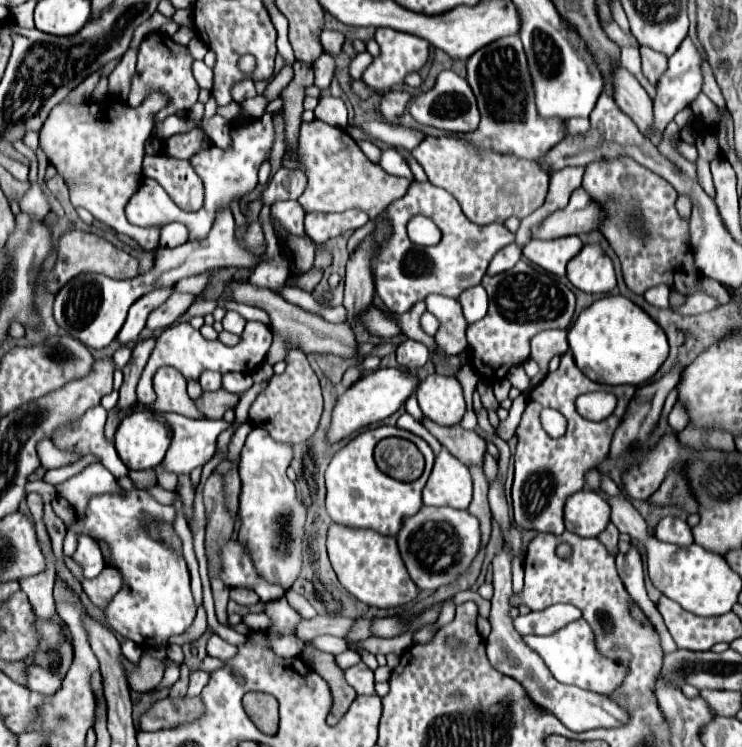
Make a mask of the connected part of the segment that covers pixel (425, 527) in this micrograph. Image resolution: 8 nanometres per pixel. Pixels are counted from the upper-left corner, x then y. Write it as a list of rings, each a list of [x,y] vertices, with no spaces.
[[[420,507],[416,515],[402,521],[396,541],[402,561],[418,589],[436,591],[468,571],[478,553],[480,527],[478,519],[468,511],[452,507]]]

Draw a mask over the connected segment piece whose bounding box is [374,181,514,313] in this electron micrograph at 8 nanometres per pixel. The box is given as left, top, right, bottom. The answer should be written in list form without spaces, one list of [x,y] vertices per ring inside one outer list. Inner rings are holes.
[[[418,183],[410,185],[404,199],[390,203],[388,217],[392,223],[392,237],[382,243],[374,253],[374,279],[376,293],[382,297],[384,305],[394,313],[410,311],[418,301],[424,301],[426,295],[438,293],[446,297],[458,297],[464,289],[474,287],[482,281],[488,263],[492,257],[506,245],[514,241],[514,233],[510,233],[504,225],[476,225],[472,223],[460,209],[458,201],[444,189]],[[424,206],[430,206],[428,214],[440,228],[442,238],[434,247],[422,247],[408,239],[406,225],[414,215],[420,215]]]

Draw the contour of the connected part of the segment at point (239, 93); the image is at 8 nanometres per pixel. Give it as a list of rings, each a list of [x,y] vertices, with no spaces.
[[[242,79],[242,81],[234,83],[234,87],[232,87],[232,99],[236,103],[242,103],[244,99],[250,99],[250,97],[256,97],[256,89],[254,89],[254,83],[250,79]]]

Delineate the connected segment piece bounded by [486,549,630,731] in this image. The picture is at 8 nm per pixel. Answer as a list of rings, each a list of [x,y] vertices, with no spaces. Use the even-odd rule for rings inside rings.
[[[502,549],[494,561],[494,597],[492,597],[492,611],[490,611],[490,625],[492,625],[492,633],[486,639],[486,653],[488,653],[488,661],[490,665],[516,679],[526,693],[530,695],[530,699],[542,707],[548,707],[568,729],[572,731],[590,731],[590,729],[614,729],[614,727],[622,727],[630,721],[630,713],[626,709],[622,709],[618,703],[614,703],[612,699],[606,699],[604,695],[596,695],[594,691],[586,691],[586,689],[578,689],[572,685],[562,685],[558,683],[550,671],[546,669],[546,665],[542,663],[542,659],[538,657],[538,653],[534,653],[524,641],[522,635],[514,631],[512,627],[512,619],[508,617],[510,611],[510,603],[508,597],[512,595],[512,567],[510,567],[510,555]]]

